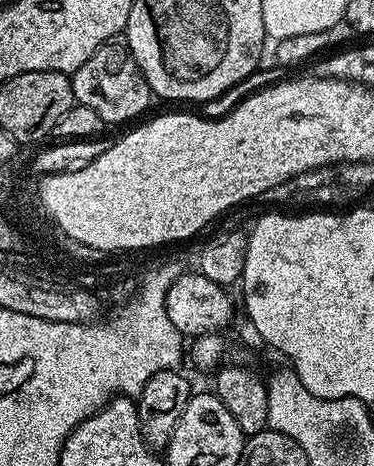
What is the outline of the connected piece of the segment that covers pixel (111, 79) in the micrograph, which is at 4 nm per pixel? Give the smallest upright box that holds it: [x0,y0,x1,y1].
[70,43,152,125]

